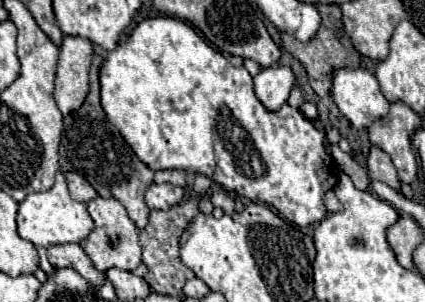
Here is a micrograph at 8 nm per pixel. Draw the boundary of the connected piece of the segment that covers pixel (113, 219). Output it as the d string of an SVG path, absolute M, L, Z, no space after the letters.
M95 197L87 203L89 215L95 221L93 231L81 243L85 255L91 259L93 267L105 273L111 267L135 271L141 265L141 245L139 245L139 227L129 219L125 207L115 197Z

